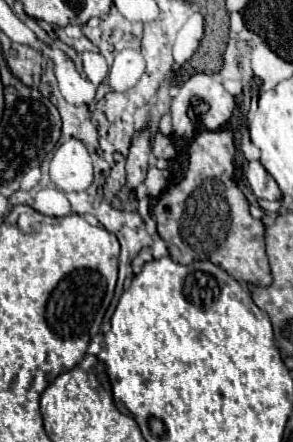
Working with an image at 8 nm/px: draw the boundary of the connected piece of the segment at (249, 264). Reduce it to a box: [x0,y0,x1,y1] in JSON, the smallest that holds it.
[153,129,271,287]

